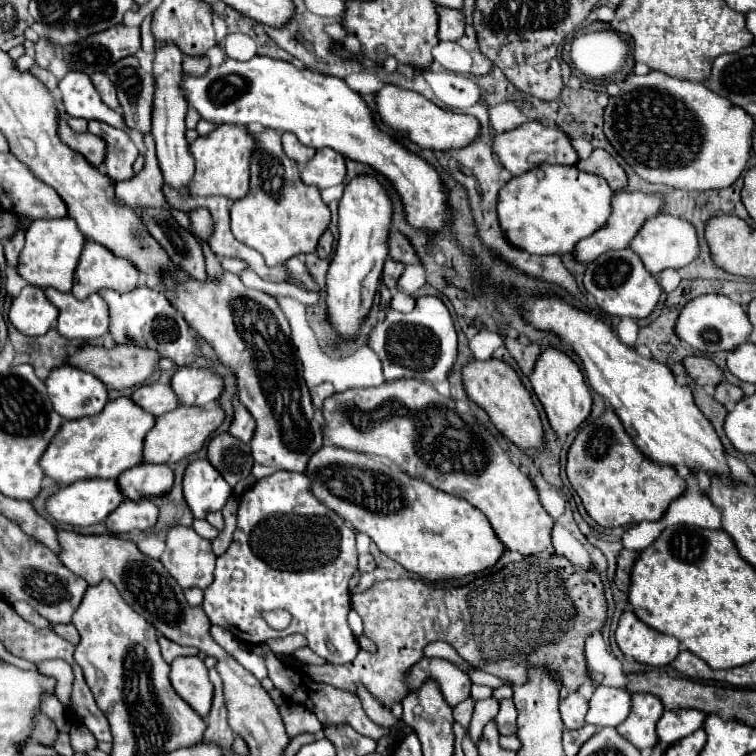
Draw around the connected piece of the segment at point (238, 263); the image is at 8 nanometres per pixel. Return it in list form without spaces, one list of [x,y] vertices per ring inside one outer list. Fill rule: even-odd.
[[[219,257],[219,262],[225,271],[239,274],[248,268],[245,261],[235,258]]]

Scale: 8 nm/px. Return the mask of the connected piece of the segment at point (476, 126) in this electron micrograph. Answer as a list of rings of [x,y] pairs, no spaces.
[[[385,85],[375,95],[375,101],[377,101],[377,111],[379,111],[381,121],[387,123],[391,129],[399,131],[401,135],[405,135],[409,141],[413,141],[421,149],[433,149],[433,151],[463,149],[463,147],[471,145],[471,141],[481,131],[481,123],[475,117],[445,111],[445,109],[437,107],[435,103],[431,103],[429,99],[425,99],[423,95],[395,87],[395,85]]]

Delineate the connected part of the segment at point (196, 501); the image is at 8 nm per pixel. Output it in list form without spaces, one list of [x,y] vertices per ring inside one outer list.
[[[191,461],[183,477],[183,493],[195,519],[205,519],[211,511],[221,511],[231,495],[231,487],[207,461]]]

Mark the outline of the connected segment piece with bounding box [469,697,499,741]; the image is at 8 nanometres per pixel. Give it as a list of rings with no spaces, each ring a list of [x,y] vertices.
[[[493,697],[477,701],[475,713],[473,713],[473,721],[471,721],[471,725],[469,725],[469,735],[471,735],[473,741],[479,739],[479,733],[483,731],[483,727],[485,727],[491,719],[495,719],[497,711],[499,711],[499,703],[497,703]]]

